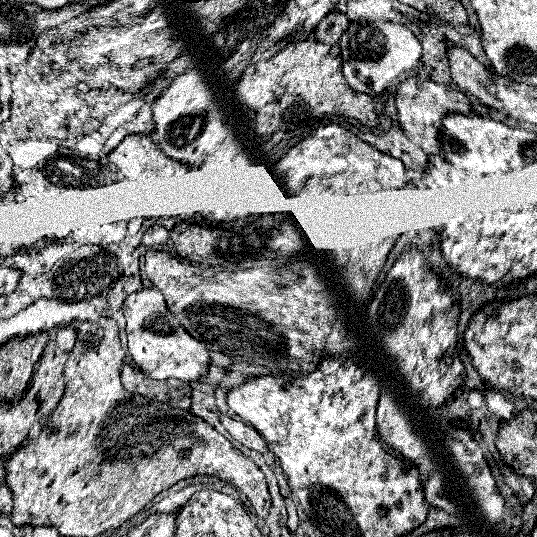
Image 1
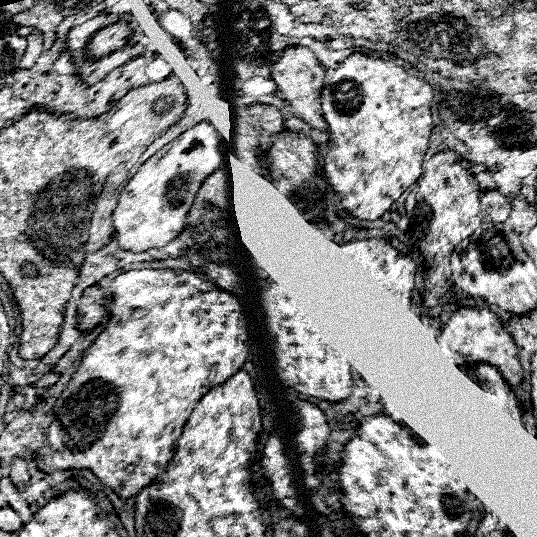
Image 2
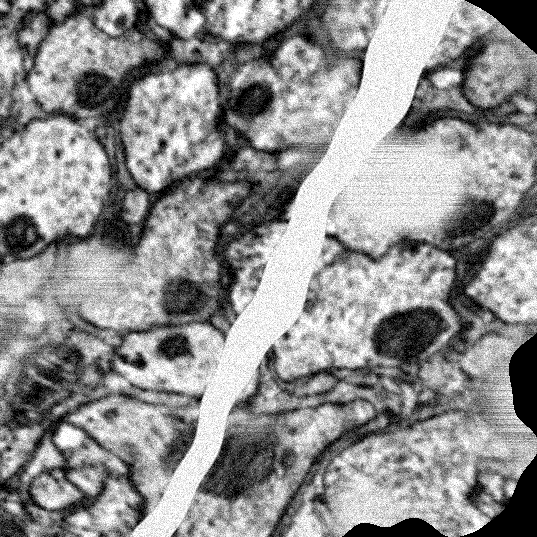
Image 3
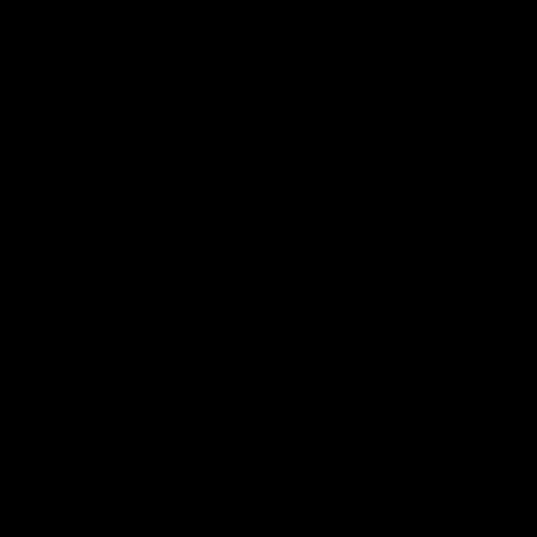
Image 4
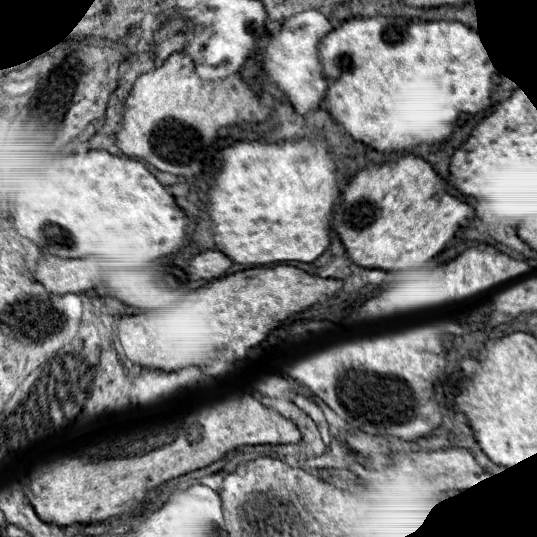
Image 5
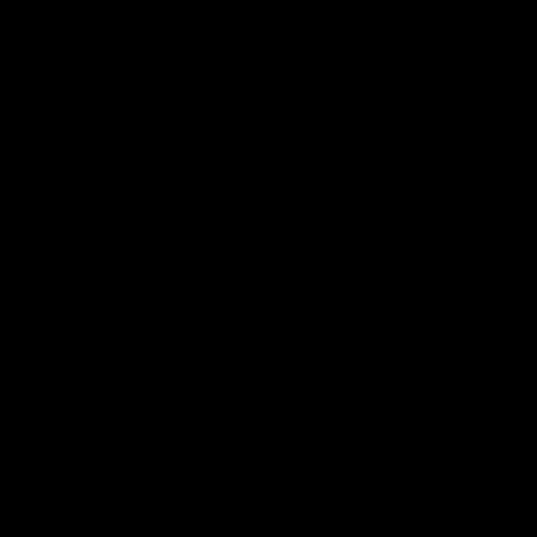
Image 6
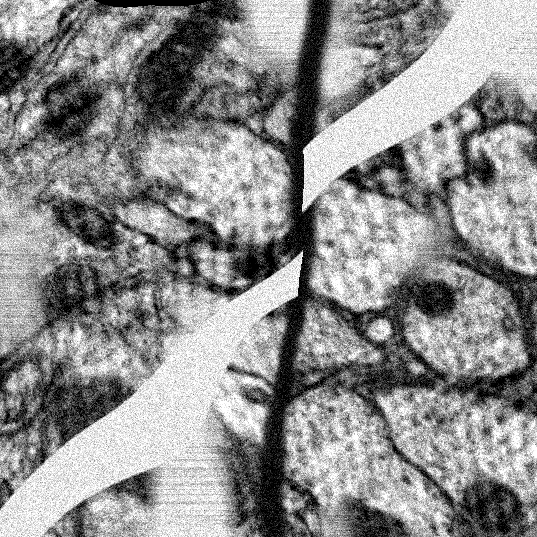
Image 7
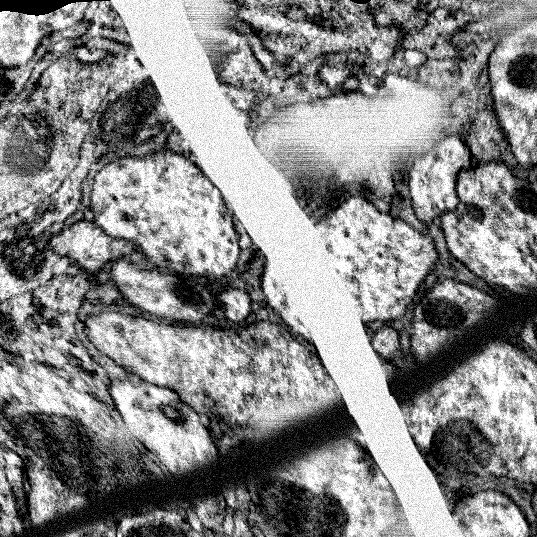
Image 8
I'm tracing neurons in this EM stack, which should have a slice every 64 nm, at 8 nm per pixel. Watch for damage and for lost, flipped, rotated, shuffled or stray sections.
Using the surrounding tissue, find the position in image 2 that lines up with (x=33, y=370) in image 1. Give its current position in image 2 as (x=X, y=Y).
(x=120, y=62)

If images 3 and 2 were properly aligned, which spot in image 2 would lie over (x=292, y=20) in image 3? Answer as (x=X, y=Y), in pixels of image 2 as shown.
(x=342, y=491)

